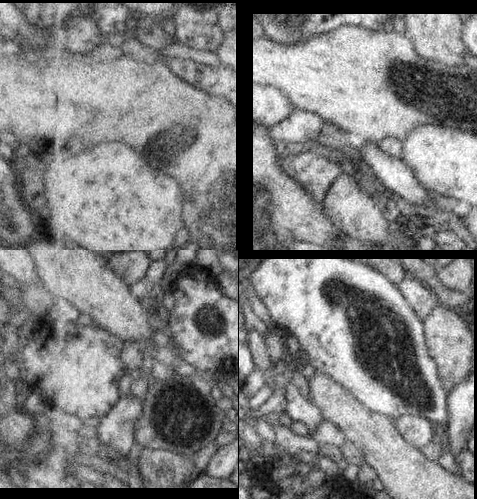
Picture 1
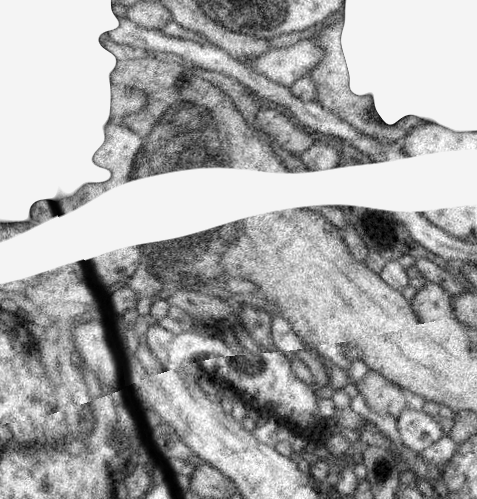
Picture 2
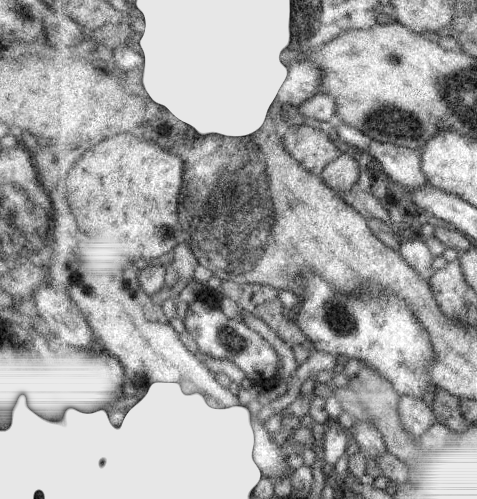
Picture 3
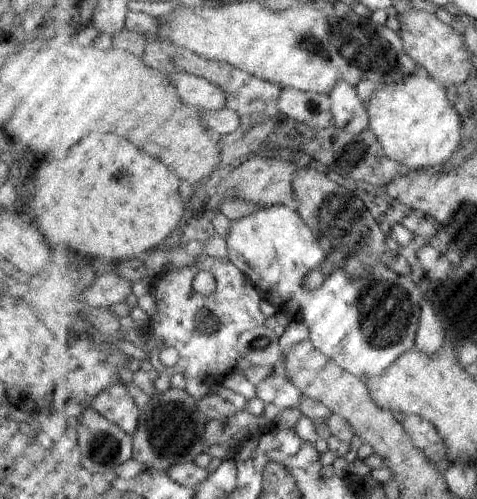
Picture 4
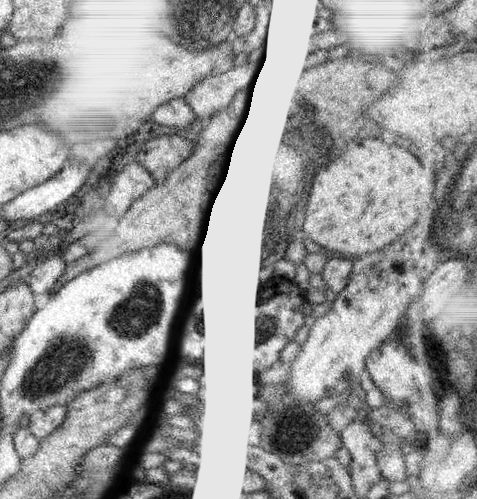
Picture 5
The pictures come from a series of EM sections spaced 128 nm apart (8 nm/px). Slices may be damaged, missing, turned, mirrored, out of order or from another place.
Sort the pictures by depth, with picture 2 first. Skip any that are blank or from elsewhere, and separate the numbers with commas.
2, 3, 5, 1, 4

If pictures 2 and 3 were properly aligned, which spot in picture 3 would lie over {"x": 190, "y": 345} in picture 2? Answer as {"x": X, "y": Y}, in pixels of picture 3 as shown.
{"x": 226, "y": 326}

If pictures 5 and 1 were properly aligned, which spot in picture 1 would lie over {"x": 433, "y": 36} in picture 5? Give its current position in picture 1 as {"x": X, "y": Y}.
{"x": 52, "y": 39}

